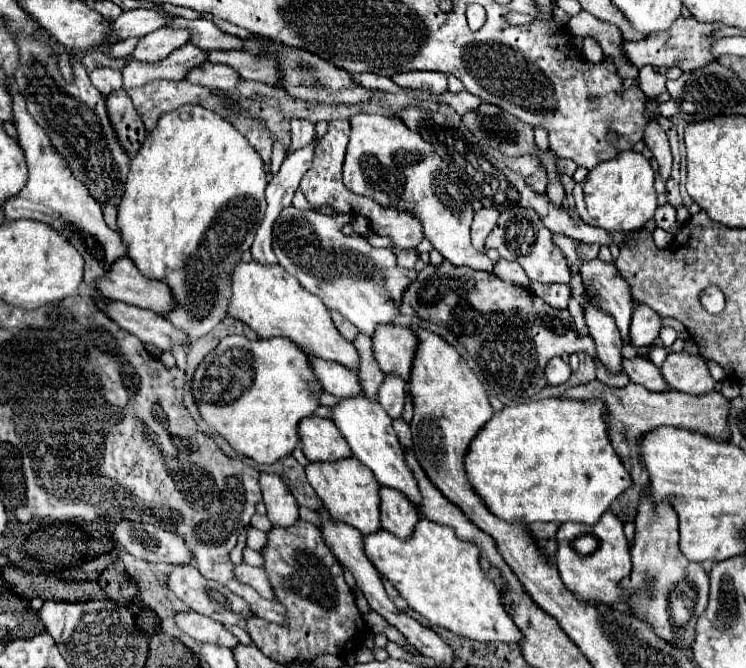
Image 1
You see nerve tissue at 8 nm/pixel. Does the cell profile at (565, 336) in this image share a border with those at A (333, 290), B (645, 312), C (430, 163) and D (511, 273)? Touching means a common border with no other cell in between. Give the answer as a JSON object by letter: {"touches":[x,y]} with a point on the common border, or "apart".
{"A":{"touches":[403,293]},"B":"apart","C":{"touches":[467,266]},"D":{"touches":[508,281]}}

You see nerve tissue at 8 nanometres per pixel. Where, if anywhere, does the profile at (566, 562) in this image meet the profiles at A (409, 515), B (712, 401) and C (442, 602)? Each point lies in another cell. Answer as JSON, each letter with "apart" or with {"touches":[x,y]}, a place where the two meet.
{"A":"apart","B":{"touches":[615,515]},"C":"apart"}

